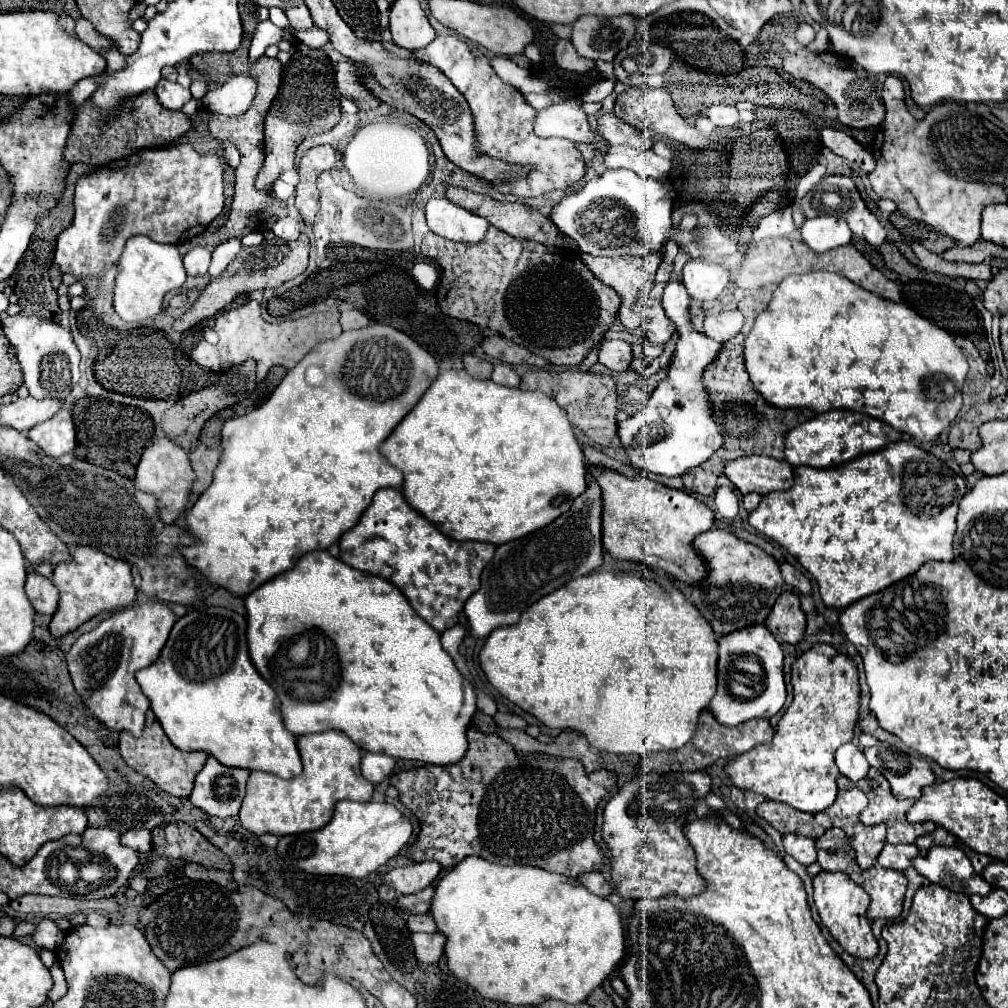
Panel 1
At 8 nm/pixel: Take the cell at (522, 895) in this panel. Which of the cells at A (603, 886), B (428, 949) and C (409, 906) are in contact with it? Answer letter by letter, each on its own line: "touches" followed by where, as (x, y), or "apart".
A: touches (589, 889)
B: touches (445, 942)
C: touches (432, 899)

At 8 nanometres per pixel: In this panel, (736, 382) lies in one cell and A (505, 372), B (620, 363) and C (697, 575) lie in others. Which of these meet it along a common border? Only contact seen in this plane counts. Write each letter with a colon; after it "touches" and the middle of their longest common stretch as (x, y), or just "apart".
A: apart
B: apart
C: touches (692, 493)

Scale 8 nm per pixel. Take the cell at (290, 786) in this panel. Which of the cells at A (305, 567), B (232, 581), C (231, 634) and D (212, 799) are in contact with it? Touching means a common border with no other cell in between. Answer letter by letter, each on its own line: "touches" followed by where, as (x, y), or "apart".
A: touches (337, 730)
B: apart
C: touches (281, 776)
D: touches (244, 794)

